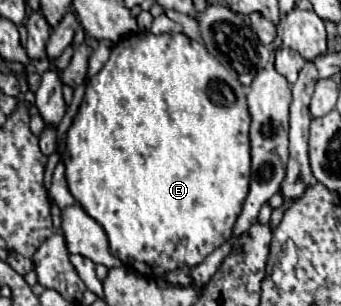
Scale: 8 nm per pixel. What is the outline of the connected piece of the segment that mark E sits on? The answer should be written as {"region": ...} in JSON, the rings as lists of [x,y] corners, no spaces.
{"region":[[[151,32],[131,34],[131,38],[125,38],[123,42],[111,48],[111,56],[107,64],[89,80],[85,98],[67,132],[67,148],[65,148],[63,164],[65,164],[65,178],[69,190],[75,196],[75,200],[81,204],[81,208],[103,226],[109,238],[111,254],[119,258],[127,268],[153,280],[173,270],[193,268],[201,264],[215,248],[219,248],[231,238],[233,226],[241,214],[243,202],[249,192],[249,172],[251,172],[249,122],[251,120],[247,112],[245,88],[237,80],[233,80],[227,68],[201,42],[195,42],[185,34],[161,34],[161,36],[155,36]]]}

